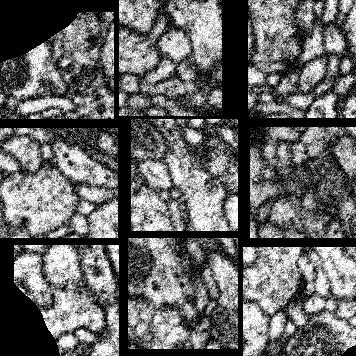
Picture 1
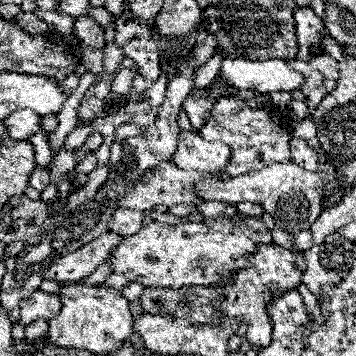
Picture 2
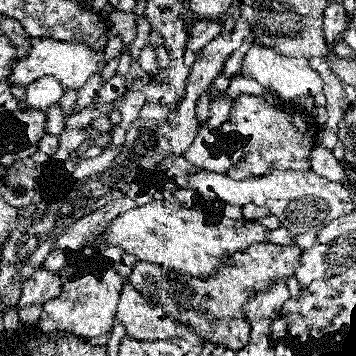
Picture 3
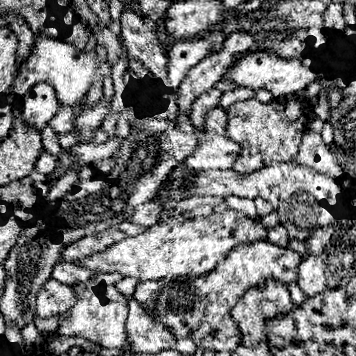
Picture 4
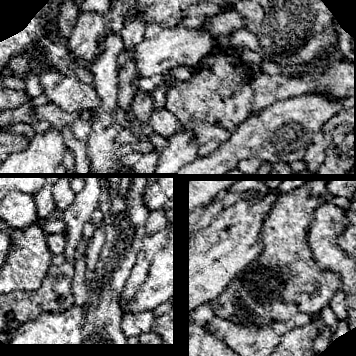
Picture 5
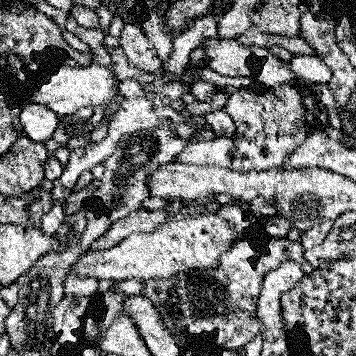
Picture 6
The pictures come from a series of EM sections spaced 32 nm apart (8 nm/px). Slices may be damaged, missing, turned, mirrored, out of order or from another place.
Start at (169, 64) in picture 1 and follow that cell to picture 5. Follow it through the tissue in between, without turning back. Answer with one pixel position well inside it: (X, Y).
(54, 227)

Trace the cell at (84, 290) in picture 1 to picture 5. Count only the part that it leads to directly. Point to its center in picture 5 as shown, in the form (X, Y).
(256, 343)

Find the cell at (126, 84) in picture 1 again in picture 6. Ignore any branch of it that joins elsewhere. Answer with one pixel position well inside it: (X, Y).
(53, 170)

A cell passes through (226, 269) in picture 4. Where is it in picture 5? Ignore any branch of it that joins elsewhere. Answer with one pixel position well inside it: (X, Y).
(287, 280)

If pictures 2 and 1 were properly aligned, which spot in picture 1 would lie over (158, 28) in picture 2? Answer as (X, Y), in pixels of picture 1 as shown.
(341, 142)

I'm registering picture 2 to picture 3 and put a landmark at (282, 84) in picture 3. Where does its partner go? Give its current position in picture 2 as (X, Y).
(257, 83)

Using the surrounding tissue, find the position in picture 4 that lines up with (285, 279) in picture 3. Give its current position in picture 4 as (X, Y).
(287, 290)

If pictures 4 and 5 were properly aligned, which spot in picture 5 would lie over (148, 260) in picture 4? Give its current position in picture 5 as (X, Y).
(204, 277)

